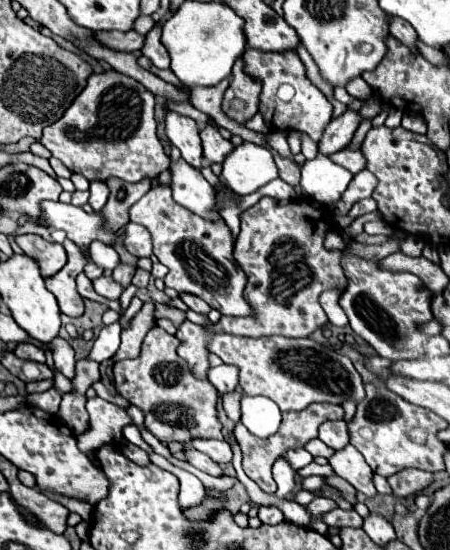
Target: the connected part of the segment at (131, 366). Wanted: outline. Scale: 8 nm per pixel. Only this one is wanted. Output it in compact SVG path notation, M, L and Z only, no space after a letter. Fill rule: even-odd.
M152 328L142 352L134 360L120 360L114 364L114 380L120 394L144 412L146 428L160 442L190 442L192 438L222 438L220 422L216 418L218 390L208 380L196 380L186 362L176 354L178 338L162 328Z

